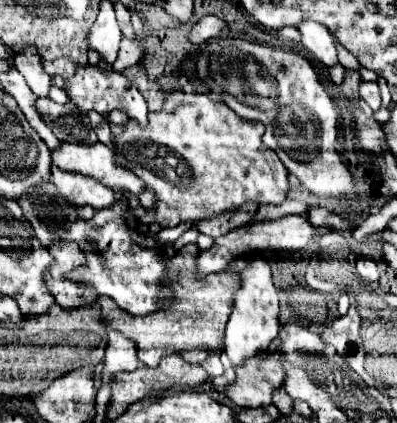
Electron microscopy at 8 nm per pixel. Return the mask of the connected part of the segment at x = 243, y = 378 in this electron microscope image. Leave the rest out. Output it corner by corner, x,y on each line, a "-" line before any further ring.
270,349
268,357
252,357
252,361
236,367
236,381
228,385
226,395
236,407
260,407
272,403
272,393
282,387
282,381
282,355

